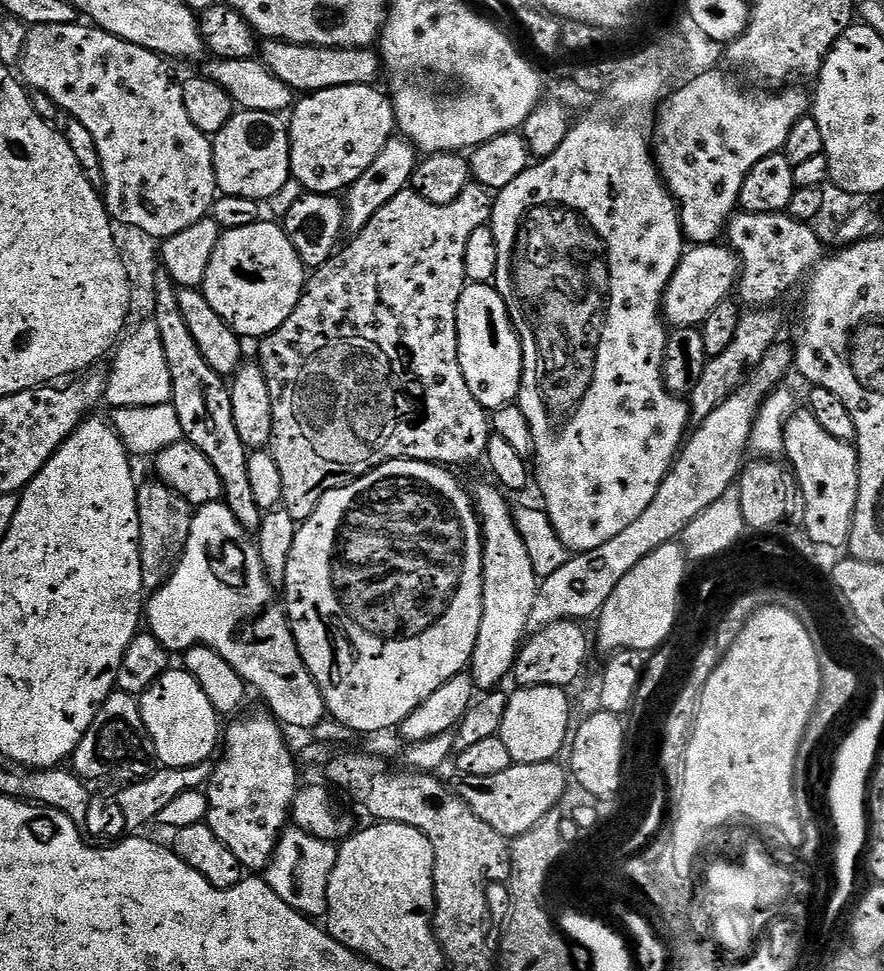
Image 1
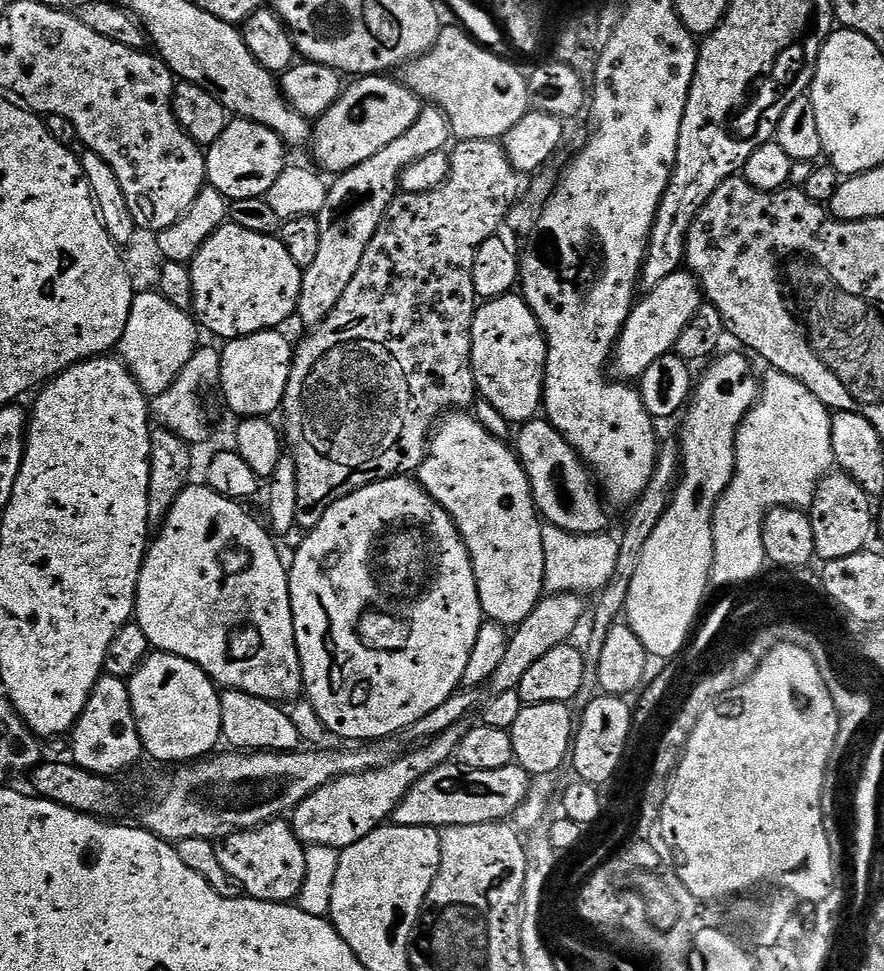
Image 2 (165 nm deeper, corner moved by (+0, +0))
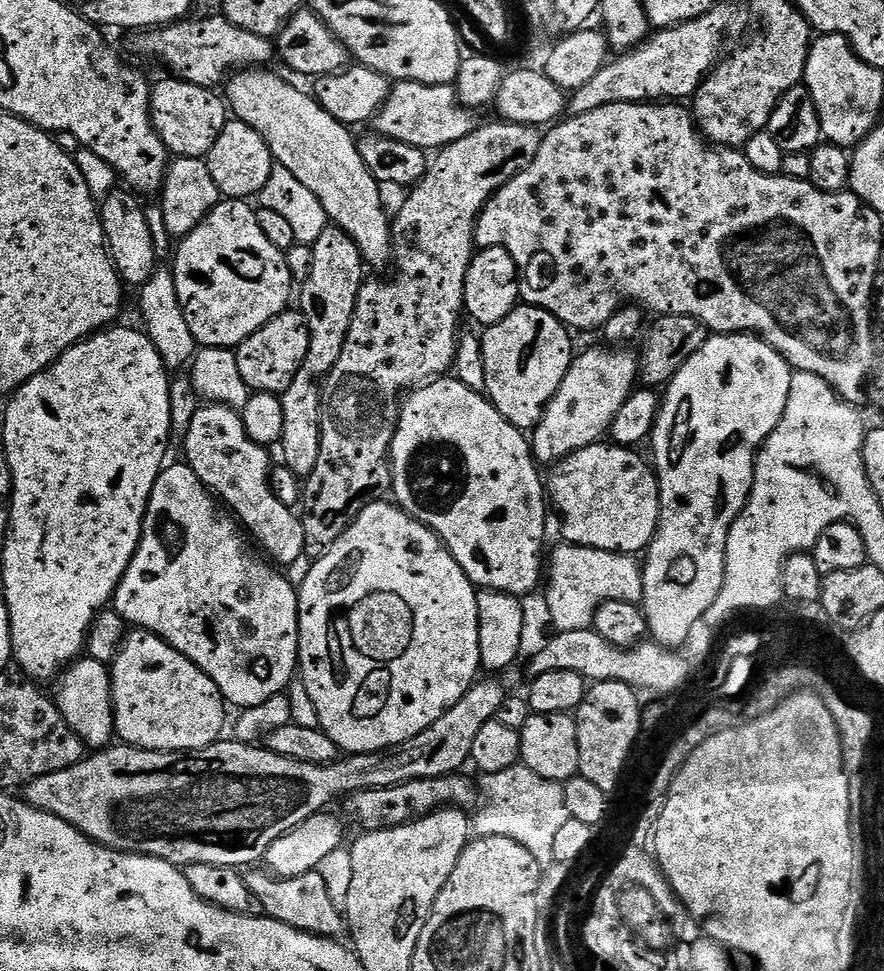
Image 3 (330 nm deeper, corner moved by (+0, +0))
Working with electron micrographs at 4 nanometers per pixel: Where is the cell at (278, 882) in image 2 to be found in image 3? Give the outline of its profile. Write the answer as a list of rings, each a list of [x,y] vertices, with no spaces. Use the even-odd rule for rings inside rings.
[[[248,870],[243,873],[244,881],[246,882],[246,886],[250,890],[250,894],[252,895],[253,901],[257,905],[260,904],[262,907],[263,915],[270,916],[272,919],[277,920],[278,922],[286,922],[286,926],[294,926],[298,930],[302,930],[303,932],[312,932],[315,936],[327,936],[329,938],[340,938],[345,935],[346,932],[346,917],[341,911],[341,909],[332,901],[330,898],[330,893],[326,891],[326,882],[322,882],[322,874],[319,870],[314,872],[307,872],[305,876],[274,876],[271,872],[267,870],[261,870],[261,872],[252,872],[256,870]]]

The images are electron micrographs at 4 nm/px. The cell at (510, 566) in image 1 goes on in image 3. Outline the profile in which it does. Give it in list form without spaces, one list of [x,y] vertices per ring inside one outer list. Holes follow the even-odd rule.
[[[436,378],[431,382],[425,383],[423,386],[417,387],[415,391],[411,393],[412,397],[405,399],[403,401],[402,407],[400,409],[400,419],[396,421],[396,433],[392,439],[392,451],[390,453],[390,492],[393,492],[396,497],[394,497],[395,503],[399,507],[403,508],[404,511],[409,512],[411,516],[418,522],[422,522],[427,528],[431,528],[433,532],[439,536],[440,541],[450,550],[450,554],[456,559],[457,562],[462,566],[462,570],[470,577],[473,584],[479,586],[481,589],[493,588],[499,592],[508,592],[512,596],[519,596],[521,598],[527,597],[527,592],[532,592],[536,587],[541,587],[542,584],[542,573],[546,568],[546,548],[544,552],[544,504],[546,508],[546,484],[542,479],[542,472],[540,476],[541,469],[538,467],[538,461],[535,456],[532,455],[532,445],[530,443],[529,437],[525,435],[521,429],[515,428],[509,420],[501,414],[497,408],[492,405],[491,400],[488,399],[487,395],[475,392],[470,386],[466,386],[462,381],[457,378]]]

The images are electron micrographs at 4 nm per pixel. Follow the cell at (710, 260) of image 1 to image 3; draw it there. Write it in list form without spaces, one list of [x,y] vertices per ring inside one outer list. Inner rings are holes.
[[[605,347],[588,348],[573,359],[570,370],[545,408],[544,416],[531,433],[532,455],[541,465],[551,465],[571,452],[603,441],[618,410],[622,410],[622,402],[626,402],[626,398],[637,387],[637,353]]]

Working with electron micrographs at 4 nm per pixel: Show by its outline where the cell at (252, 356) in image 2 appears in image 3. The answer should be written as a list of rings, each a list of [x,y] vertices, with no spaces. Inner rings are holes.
[[[285,310],[237,345],[235,354],[239,373],[250,390],[283,392],[305,360],[308,350],[309,330],[303,313]]]

